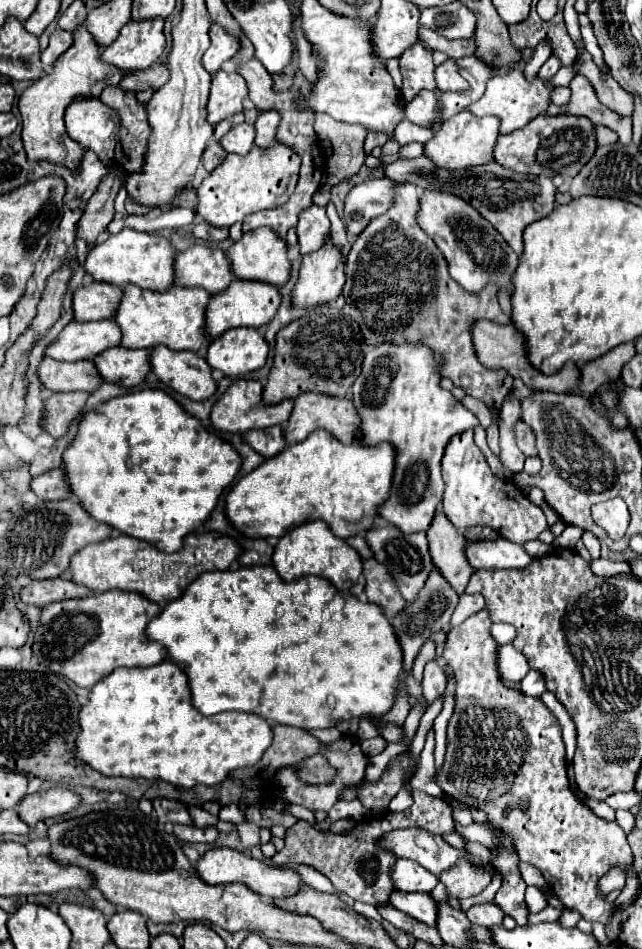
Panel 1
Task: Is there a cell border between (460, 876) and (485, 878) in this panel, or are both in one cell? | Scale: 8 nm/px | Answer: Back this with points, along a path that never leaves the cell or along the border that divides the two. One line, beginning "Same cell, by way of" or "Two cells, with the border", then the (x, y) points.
Same cell, by way of (472, 879)

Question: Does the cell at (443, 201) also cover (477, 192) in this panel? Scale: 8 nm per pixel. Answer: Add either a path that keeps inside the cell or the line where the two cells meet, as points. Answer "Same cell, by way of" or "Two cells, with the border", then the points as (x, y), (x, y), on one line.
Two cells, with the border (420, 192), (426, 190), (446, 191), (466, 199), (466, 202), (474, 205), (474, 208), (478, 209), (478, 212), (498, 230), (505, 240)

